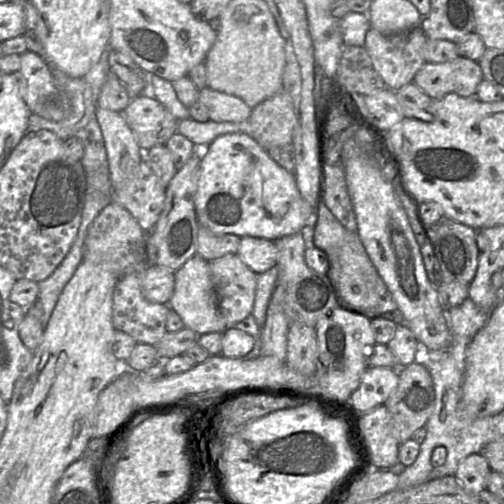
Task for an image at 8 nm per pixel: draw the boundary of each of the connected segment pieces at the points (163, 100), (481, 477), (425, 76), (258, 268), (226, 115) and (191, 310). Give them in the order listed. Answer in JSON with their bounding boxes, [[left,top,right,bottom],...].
[[141,73,190,121],[454,453,490,494],[413,56,483,99],[238,236,278,275],[198,87,251,122],[169,254,227,335]]

